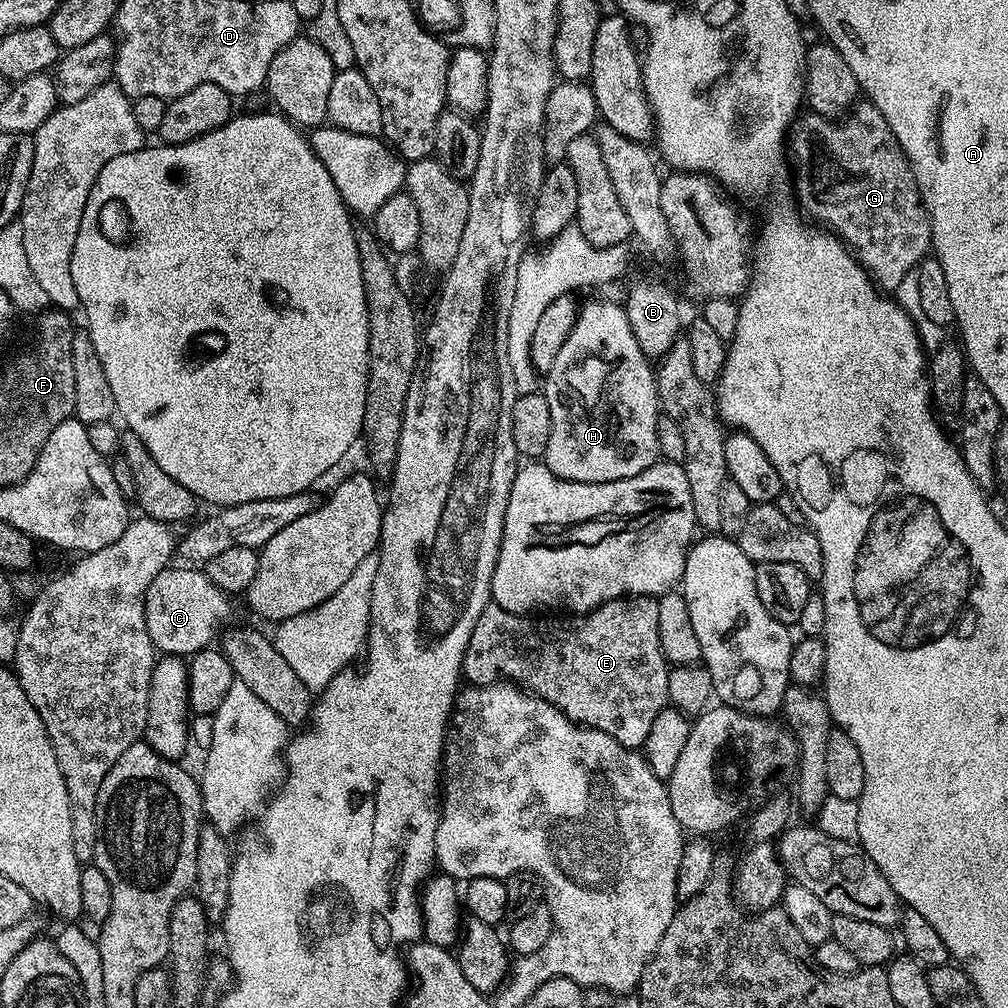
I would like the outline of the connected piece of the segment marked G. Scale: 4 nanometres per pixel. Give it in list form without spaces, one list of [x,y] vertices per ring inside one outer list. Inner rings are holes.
[[[871,102],[857,103],[840,119],[809,111],[801,115],[791,129],[790,152],[804,159],[804,172],[796,176],[796,188],[800,191],[799,207],[804,207],[813,216],[813,221],[835,232],[851,248],[881,289],[896,289],[898,282],[902,282],[902,278],[906,278],[906,274],[910,274],[929,255],[932,223],[924,199],[920,197],[920,187],[916,185],[908,156],[890,130],[886,118],[882,118]]]

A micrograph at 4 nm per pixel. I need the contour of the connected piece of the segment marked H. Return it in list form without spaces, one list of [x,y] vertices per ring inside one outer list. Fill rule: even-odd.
[[[592,300],[588,305],[579,309],[576,325],[570,330],[566,342],[562,342],[562,350],[558,350],[558,358],[554,358],[554,366],[546,373],[548,380],[542,385],[545,398],[550,402],[550,442],[546,446],[542,460],[558,478],[573,480],[583,484],[601,484],[614,482],[622,478],[630,478],[634,474],[642,474],[651,464],[657,463],[660,451],[658,450],[658,430],[656,423],[662,415],[660,395],[656,389],[656,374],[648,357],[642,354],[638,346],[638,338],[634,338],[634,330],[630,330],[628,315],[624,313],[619,303],[611,304],[608,300]]]

